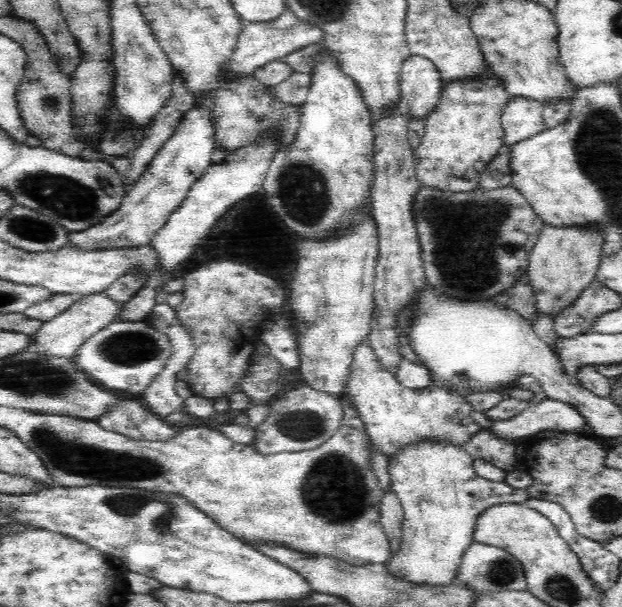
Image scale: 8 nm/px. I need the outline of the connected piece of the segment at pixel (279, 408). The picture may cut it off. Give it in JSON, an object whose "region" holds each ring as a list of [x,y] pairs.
{"region":[[[307,385],[301,389],[279,394],[271,403],[271,415],[255,432],[252,448],[262,456],[273,456],[280,453],[297,453],[320,448],[329,442],[342,419],[342,408],[339,400],[329,395],[318,393]]]}

